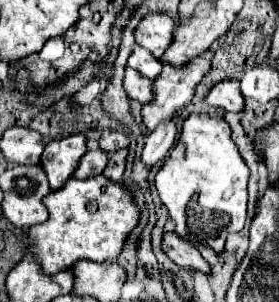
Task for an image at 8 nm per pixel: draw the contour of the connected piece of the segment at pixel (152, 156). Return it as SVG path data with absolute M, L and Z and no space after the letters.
M161 122L155 132L151 132L147 136L147 142L145 142L145 148L143 148L143 154L141 154L141 162L147 166L147 168L155 168L161 160L167 158L173 142L175 142L175 134L177 134L177 128L175 128L175 122Z

